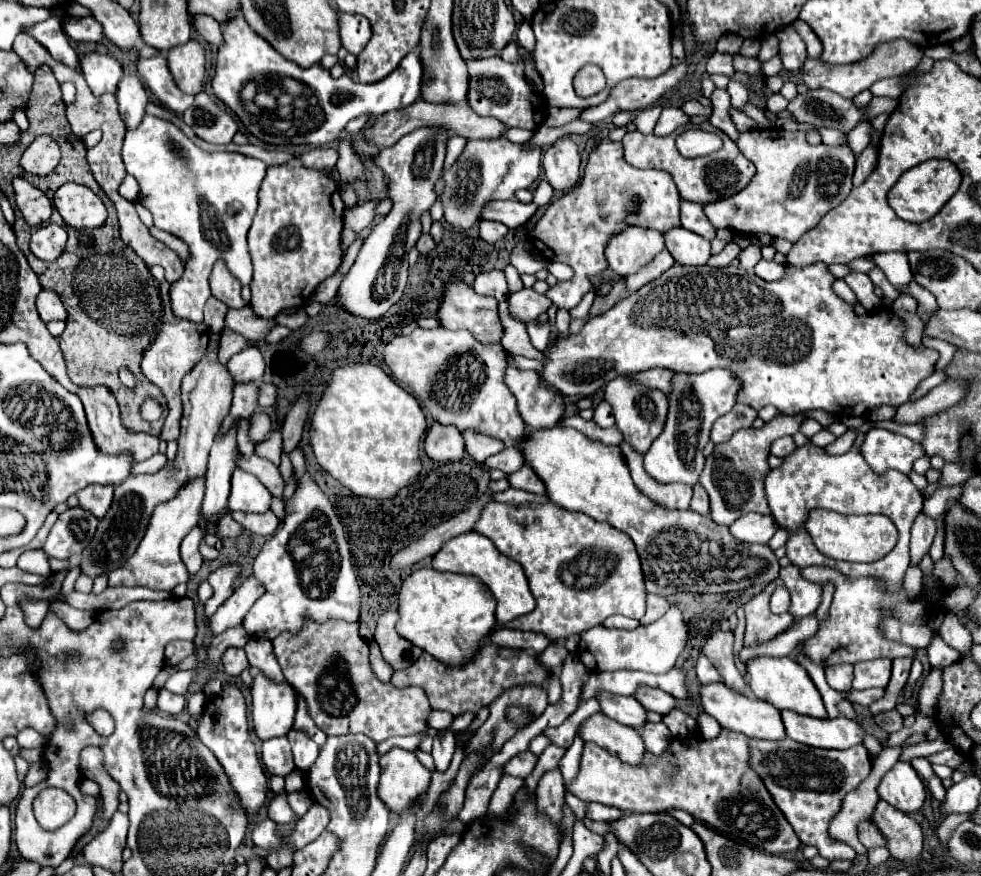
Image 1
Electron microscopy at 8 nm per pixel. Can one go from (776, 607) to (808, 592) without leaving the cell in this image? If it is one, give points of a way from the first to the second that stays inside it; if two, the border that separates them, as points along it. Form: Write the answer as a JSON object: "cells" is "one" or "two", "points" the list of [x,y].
{"cells":"two","points":[[780,582],[783,586],[787,587],[789,593],[791,593],[791,606],[789,607],[789,612]]}

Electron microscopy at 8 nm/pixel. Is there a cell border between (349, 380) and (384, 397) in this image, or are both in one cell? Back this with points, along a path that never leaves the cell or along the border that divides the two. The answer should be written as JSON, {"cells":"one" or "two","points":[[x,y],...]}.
{"cells":"one","points":[[367,387]]}

